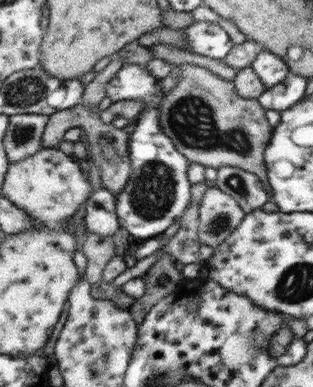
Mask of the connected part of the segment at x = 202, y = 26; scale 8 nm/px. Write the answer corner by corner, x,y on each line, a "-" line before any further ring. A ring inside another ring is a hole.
195,21
183,29
190,53
206,55
212,59
224,59
232,48
229,35
217,22

